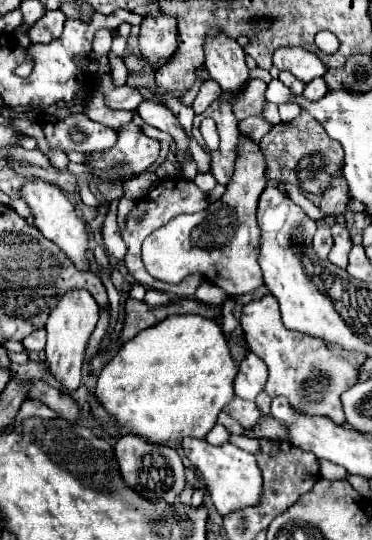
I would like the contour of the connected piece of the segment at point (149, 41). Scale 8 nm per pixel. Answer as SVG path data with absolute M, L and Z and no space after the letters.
M171 16L145 18L141 22L139 52L155 66L167 64L177 46L177 28Z

